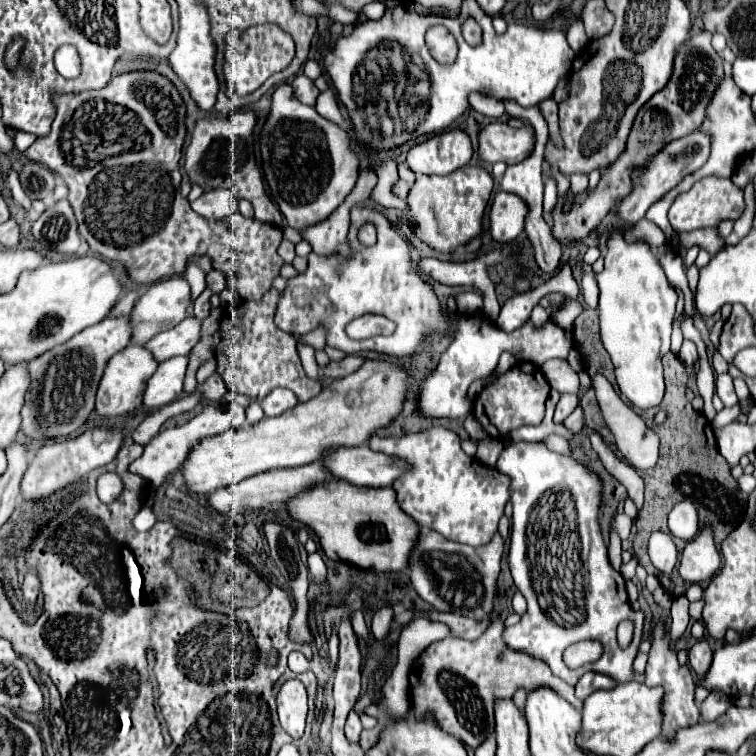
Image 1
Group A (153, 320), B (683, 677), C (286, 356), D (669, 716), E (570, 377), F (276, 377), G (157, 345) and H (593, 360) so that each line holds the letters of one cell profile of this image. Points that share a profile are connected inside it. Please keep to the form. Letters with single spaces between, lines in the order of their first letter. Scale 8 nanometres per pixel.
A
B D
C F
E
G
H

